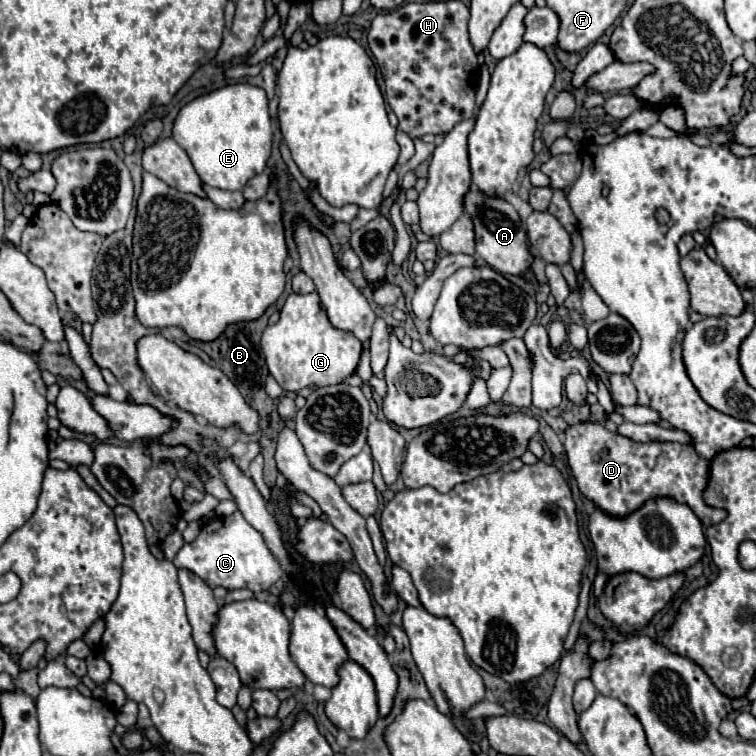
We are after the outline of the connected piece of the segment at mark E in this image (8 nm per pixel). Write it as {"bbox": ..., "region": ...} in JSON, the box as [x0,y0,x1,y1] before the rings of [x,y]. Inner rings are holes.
{"bbox":[173,84,273,190],"region":[[[231,84],[219,90],[213,90],[209,94],[197,96],[195,100],[187,102],[179,110],[173,122],[173,140],[187,152],[203,184],[209,184],[221,190],[243,190],[249,178],[265,170],[267,160],[271,156],[273,132],[271,132],[271,118],[267,110],[265,90],[253,84]]]}

